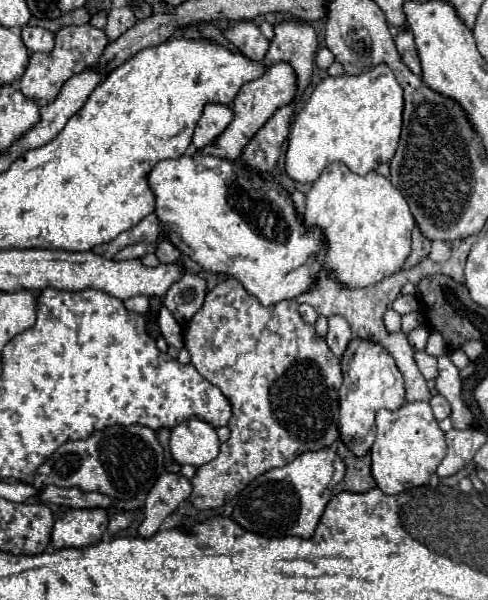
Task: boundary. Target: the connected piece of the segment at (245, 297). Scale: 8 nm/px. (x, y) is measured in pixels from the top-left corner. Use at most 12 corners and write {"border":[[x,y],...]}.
{"border":[[228,277],[184,345],[232,403],[190,479],[222,507],[338,439],[340,361]]}

